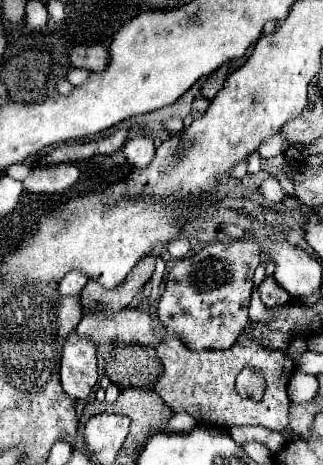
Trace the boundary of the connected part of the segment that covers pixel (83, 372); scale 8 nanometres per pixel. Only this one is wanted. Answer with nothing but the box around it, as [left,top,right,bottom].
[61,332,99,400]

